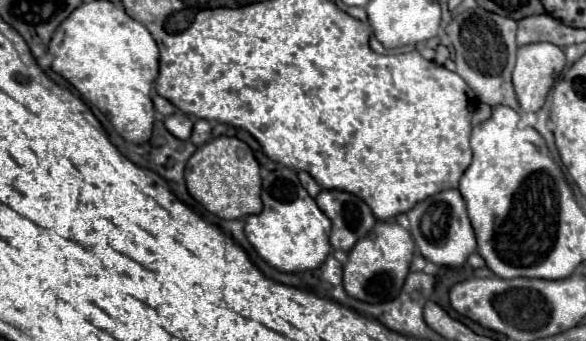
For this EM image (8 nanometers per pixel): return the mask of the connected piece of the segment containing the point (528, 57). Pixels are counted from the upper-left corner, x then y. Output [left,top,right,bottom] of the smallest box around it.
[513,42,565,112]

